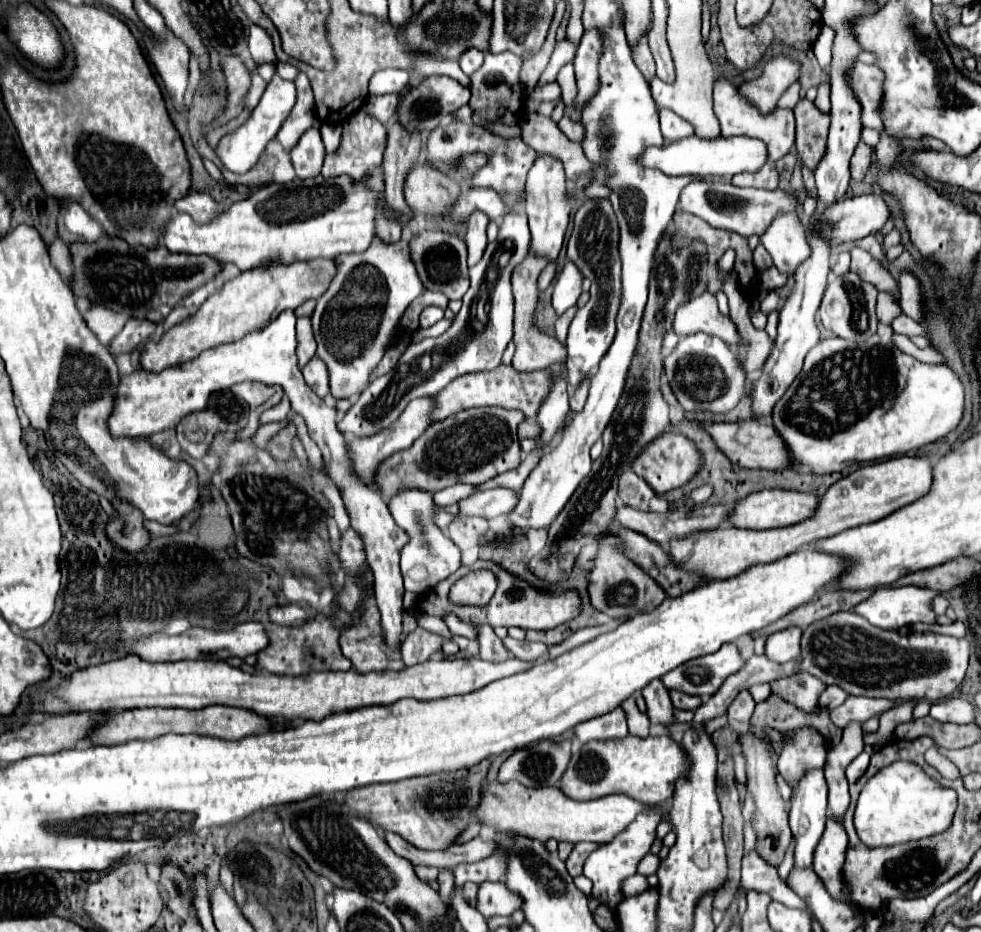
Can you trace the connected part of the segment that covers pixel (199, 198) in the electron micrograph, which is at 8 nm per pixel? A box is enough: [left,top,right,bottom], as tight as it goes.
[175,191,219,223]

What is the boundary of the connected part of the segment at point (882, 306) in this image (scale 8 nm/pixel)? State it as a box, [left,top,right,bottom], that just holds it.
[877,293,903,325]

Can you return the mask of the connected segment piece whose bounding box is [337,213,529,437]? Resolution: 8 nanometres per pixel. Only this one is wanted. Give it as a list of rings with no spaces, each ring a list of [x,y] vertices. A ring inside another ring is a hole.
[[[513,213],[505,215],[503,223],[499,225],[499,235],[493,243],[487,245],[483,259],[469,269],[471,275],[471,287],[463,295],[463,307],[457,313],[453,325],[439,337],[435,339],[423,339],[415,345],[409,345],[399,363],[385,373],[383,377],[377,377],[365,391],[359,395],[359,399],[353,403],[353,407],[345,413],[345,417],[339,421],[339,431],[341,433],[351,433],[357,437],[371,437],[377,435],[379,431],[391,427],[403,409],[407,407],[409,401],[419,399],[419,397],[433,397],[439,393],[449,381],[465,375],[465,373],[479,373],[479,371],[493,371],[495,367],[501,365],[503,351],[507,343],[513,339],[513,295],[511,295],[511,283],[509,275],[517,263],[521,263],[529,253],[529,227],[527,227],[527,215],[525,213]]]

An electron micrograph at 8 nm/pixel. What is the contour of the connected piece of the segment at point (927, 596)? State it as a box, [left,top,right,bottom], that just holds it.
[853,585,937,631]

